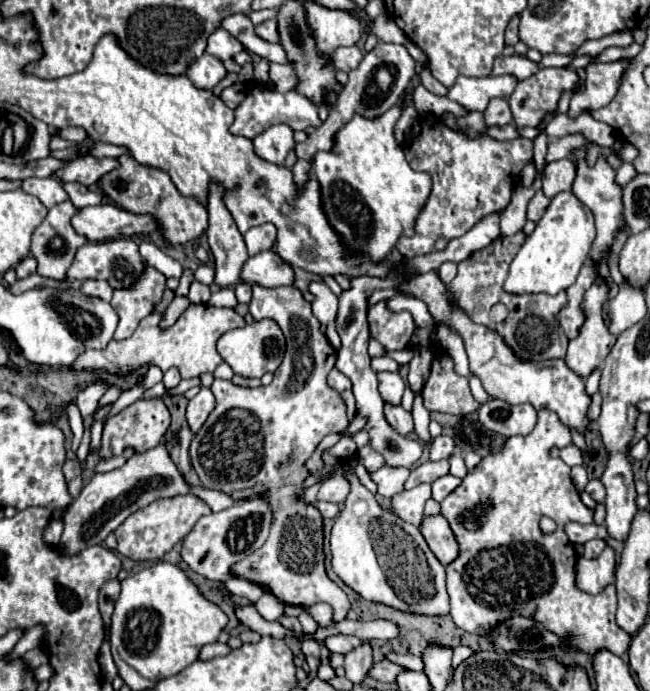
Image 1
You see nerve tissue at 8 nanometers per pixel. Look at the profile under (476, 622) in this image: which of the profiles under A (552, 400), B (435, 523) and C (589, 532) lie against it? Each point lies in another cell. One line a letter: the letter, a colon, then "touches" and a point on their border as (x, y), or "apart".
A: touches (555, 416)
B: touches (454, 537)
C: touches (578, 523)

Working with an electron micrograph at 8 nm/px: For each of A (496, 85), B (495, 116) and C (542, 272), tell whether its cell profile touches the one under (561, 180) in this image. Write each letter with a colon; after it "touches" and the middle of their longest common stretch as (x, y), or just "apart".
A: apart
B: apart
C: touches (559, 193)

